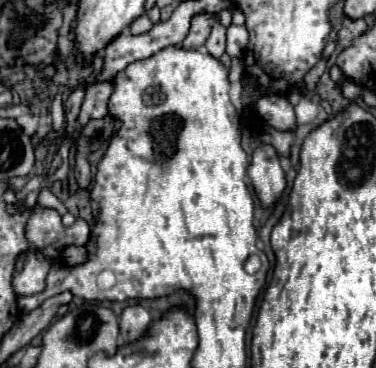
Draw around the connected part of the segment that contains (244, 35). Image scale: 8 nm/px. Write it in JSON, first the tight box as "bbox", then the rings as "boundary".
{"bbox":[226,24,248,58],"boundary":[[[230,24],[226,30],[226,54],[230,58],[242,56],[246,44],[248,44],[248,30],[244,26]]]}

